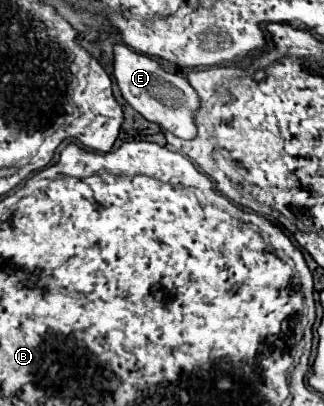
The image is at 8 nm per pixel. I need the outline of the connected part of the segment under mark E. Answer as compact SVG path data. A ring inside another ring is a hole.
M120 43L114 47L114 77L118 81L122 97L148 121L160 125L162 131L172 131L176 137L196 137L194 111L198 111L200 101L196 91L180 73L170 73L158 63L158 59L142 55L130 49L128 45Z

